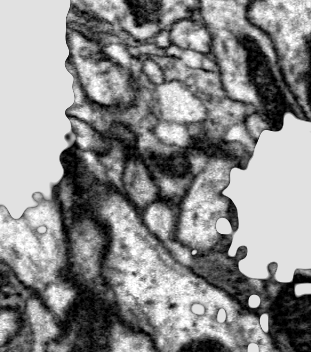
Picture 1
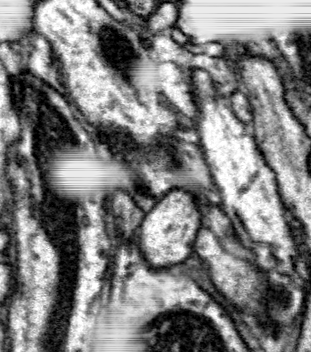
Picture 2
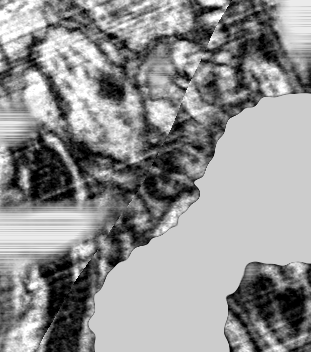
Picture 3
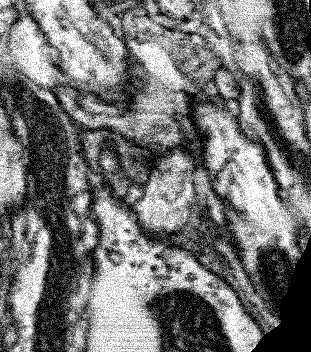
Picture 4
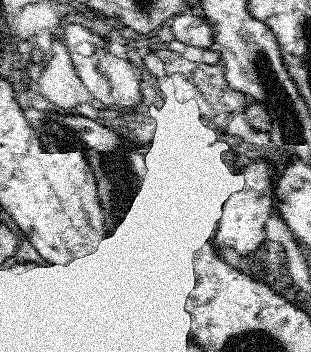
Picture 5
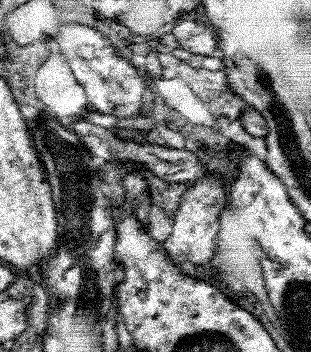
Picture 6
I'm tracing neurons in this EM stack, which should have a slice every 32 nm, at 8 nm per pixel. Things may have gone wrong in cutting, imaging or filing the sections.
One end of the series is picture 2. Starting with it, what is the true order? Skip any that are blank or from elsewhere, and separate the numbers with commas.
2, 3, 4, 6, 5, 1

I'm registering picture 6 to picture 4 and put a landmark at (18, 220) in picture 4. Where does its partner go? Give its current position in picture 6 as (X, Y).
(45, 259)

